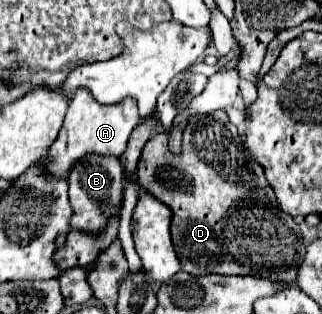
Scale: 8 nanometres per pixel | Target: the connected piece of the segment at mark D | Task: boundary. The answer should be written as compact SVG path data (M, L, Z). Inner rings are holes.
M226 112L208 114L208 118L188 122L184 128L180 154L172 154L168 150L168 130L156 132L142 150L136 176L142 190L148 190L154 198L166 202L166 206L172 210L170 232L182 270L190 274L254 274L284 284L296 282L296 270L306 252L300 228L292 216L282 214L282 210L276 206L276 196L264 176L262 166L252 160L252 154L248 154L238 128L228 120ZM236 216L244 220L244 224L238 228L242 234L230 232L230 226L236 228Z

